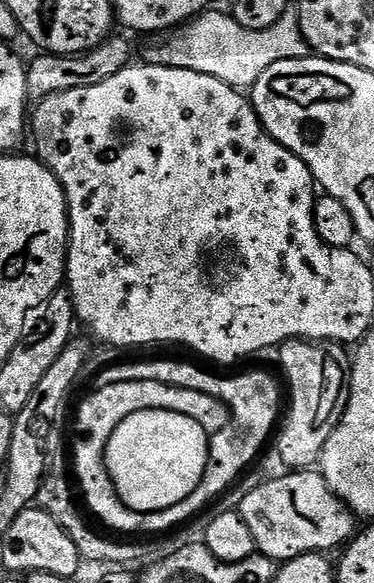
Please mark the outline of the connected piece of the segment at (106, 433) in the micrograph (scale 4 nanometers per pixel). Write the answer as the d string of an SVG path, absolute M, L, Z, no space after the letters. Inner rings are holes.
M118 381L105 387L97 386L93 395L88 395L80 403L76 411L76 440L70 447L70 467L74 472L74 483L84 490L83 506L93 511L104 523L109 523L116 531L168 531L175 523L184 523L191 515L196 515L211 499L216 499L244 470L257 462L258 456L248 451L242 459L240 455L228 457L226 451L208 449L208 464L204 470L202 481L178 505L165 511L132 511L122 502L112 486L112 478L108 472L108 462L104 453L118 425L139 411L169 411L182 413L182 417L190 417L202 425L209 433L221 431L228 426L230 408L218 397L210 397L210 393L202 393L198 389L166 385L162 381ZM76 470L76 471L75 471ZM80 486L80 487L79 487Z

